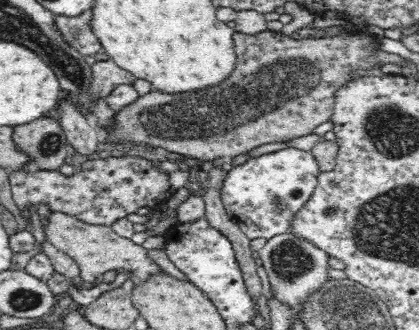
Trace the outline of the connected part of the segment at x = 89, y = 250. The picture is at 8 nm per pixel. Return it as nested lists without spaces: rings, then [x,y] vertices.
[[[56,212],[50,214],[50,221],[44,233],[46,234],[45,240],[75,261],[79,267],[81,282],[97,284],[120,272],[129,272],[138,278],[139,283],[142,283],[149,277],[163,272],[161,267],[149,257],[149,250],[142,245],[135,244],[130,238],[119,236],[112,227],[90,225],[75,217]]]

